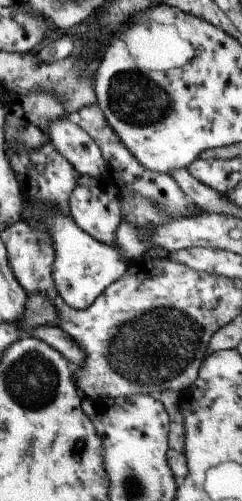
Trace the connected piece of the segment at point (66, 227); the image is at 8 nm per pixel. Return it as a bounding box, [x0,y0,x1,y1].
[32,207,126,309]

